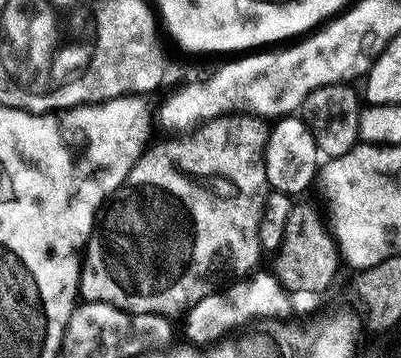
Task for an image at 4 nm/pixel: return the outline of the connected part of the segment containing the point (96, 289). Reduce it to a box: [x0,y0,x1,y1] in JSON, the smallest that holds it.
[78,113,271,317]

